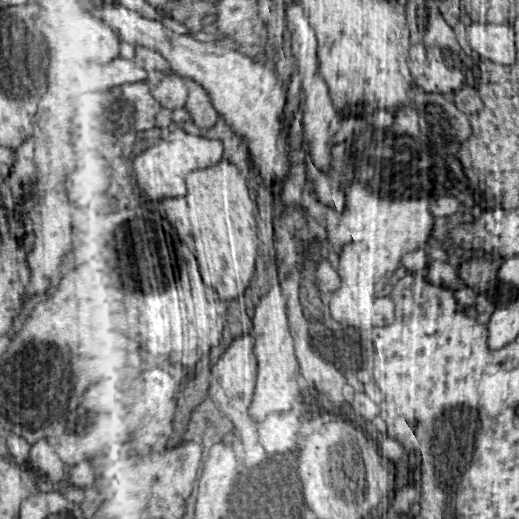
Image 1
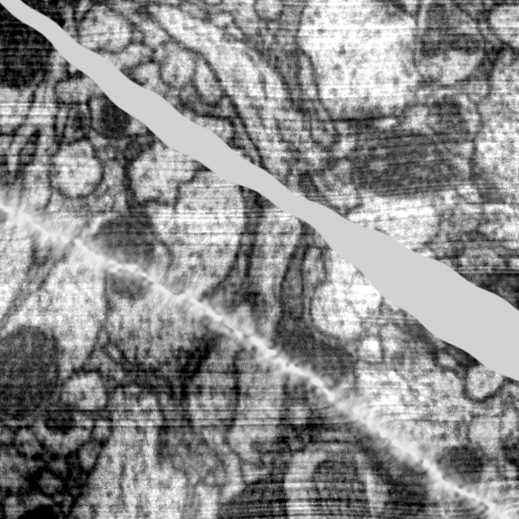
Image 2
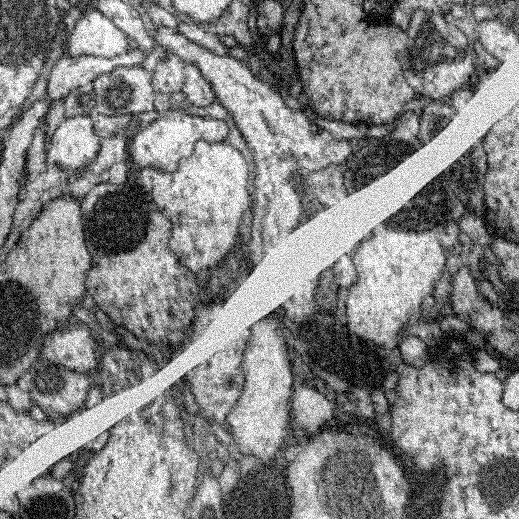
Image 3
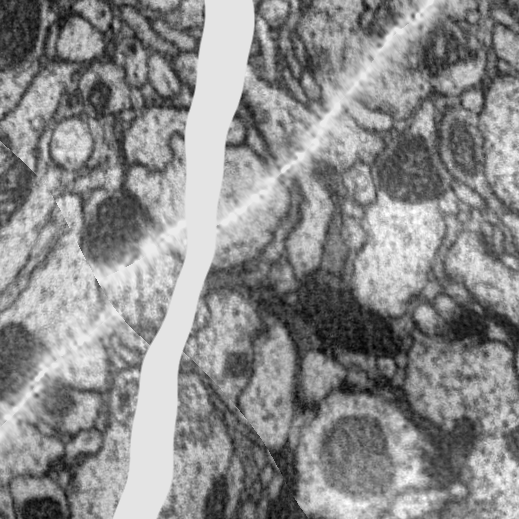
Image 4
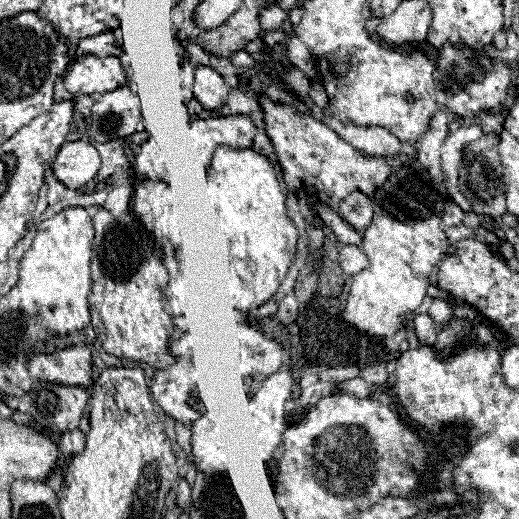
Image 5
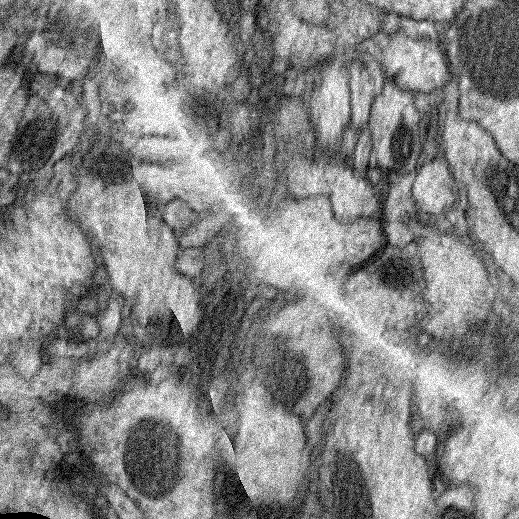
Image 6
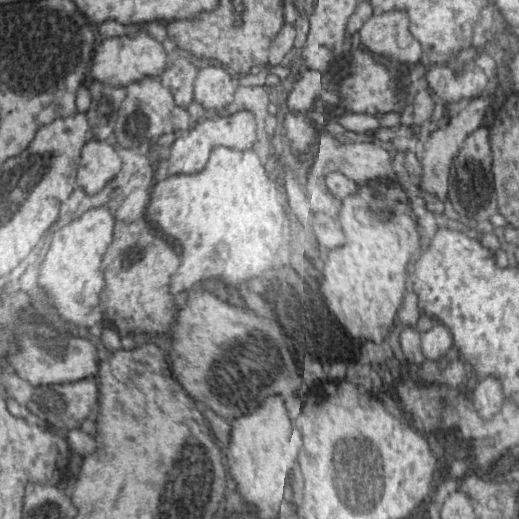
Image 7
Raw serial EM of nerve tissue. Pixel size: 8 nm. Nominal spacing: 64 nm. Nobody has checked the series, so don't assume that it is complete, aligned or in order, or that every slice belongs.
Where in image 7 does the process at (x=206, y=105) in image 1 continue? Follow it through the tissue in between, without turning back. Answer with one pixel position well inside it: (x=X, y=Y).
(x=214, y=88)

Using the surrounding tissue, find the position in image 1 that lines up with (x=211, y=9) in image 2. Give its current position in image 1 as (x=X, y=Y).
(x=208, y=30)

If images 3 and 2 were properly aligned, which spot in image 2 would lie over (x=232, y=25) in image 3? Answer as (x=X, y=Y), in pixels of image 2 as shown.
(x=238, y=7)

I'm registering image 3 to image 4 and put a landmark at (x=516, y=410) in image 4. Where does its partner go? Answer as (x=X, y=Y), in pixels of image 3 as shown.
(x=500, y=446)

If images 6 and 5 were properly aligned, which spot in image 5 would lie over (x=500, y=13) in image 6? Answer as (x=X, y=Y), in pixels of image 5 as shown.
(x=14, y=30)

